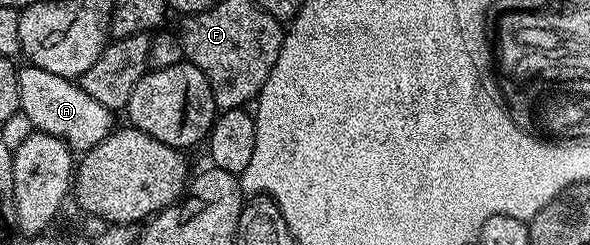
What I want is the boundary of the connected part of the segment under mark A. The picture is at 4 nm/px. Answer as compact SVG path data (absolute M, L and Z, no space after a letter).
M30 64L19 70L21 84L21 112L31 121L38 133L52 134L67 143L75 152L91 150L116 129L116 115L105 104L97 104L82 86L65 76L53 76Z

